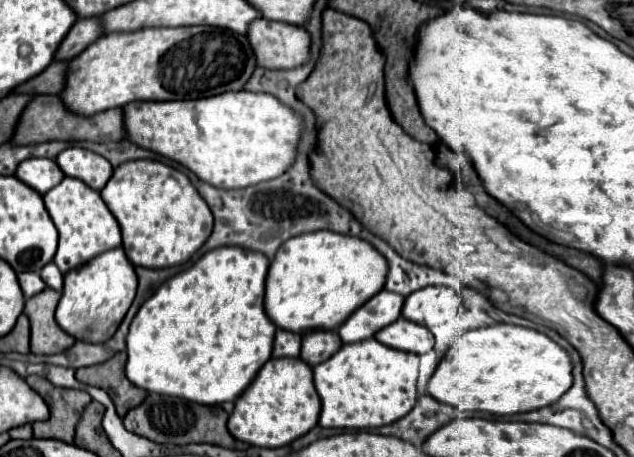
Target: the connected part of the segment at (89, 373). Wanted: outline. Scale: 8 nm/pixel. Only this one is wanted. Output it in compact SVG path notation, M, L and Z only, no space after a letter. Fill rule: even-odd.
M121 351L121 353L115 353L105 363L99 363L93 367L81 367L75 371L75 377L81 383L101 387L109 393L109 397L113 399L113 403L117 407L119 417L125 417L127 411L141 405L143 399L147 397L145 389L139 389L139 387L131 385L131 381L127 381L125 361L127 361L127 355Z

